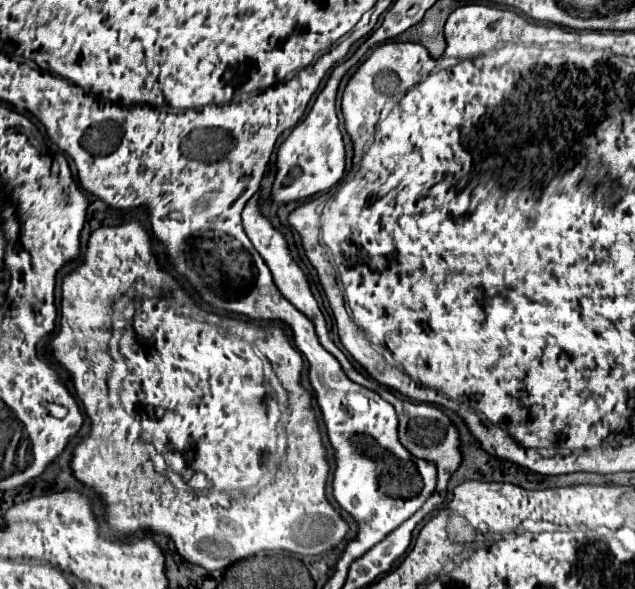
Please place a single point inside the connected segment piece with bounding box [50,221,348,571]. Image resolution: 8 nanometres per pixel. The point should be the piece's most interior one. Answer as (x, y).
(261, 468)

